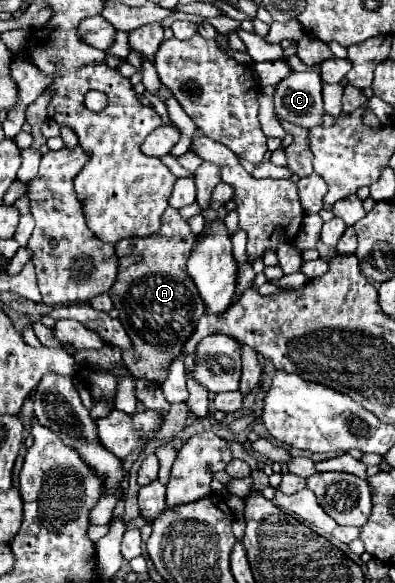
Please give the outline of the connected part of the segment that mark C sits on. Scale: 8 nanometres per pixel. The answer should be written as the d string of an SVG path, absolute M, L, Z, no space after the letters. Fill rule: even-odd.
M314 70L290 72L274 94L274 112L280 120L314 128L322 124L322 78Z

